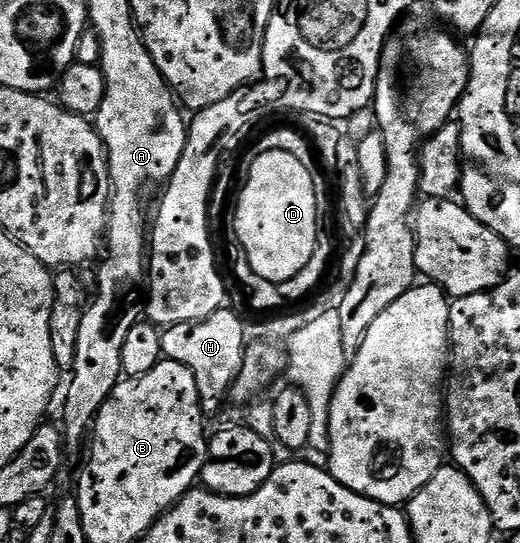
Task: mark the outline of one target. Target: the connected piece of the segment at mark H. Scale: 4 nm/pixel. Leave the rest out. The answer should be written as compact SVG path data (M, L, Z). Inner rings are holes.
M224 308L200 322L177 324L162 331L163 358L169 362L185 364L185 368L193 372L193 380L197 380L199 405L207 412L217 409L223 398L225 402L230 395L231 385L235 382L243 354L249 345L249 337L243 331L243 322L238 318L240 315L232 310Z

